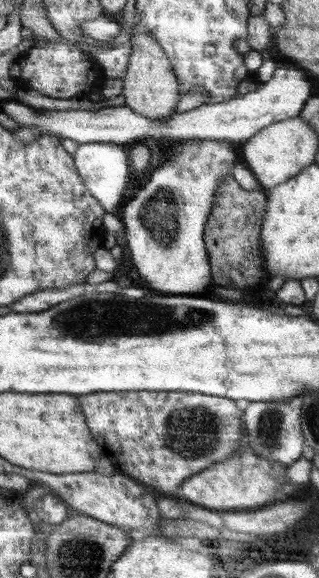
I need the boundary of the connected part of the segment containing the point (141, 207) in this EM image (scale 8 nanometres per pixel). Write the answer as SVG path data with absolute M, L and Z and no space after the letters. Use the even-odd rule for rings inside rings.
M204 139L174 140L162 155L161 164L149 175L149 180L137 191L124 208L120 220L126 231L126 247L140 275L140 284L149 283L151 291L173 295L206 296L212 283L211 264L208 260L204 230L213 210L218 185L226 175L232 175L239 157L228 141Z

